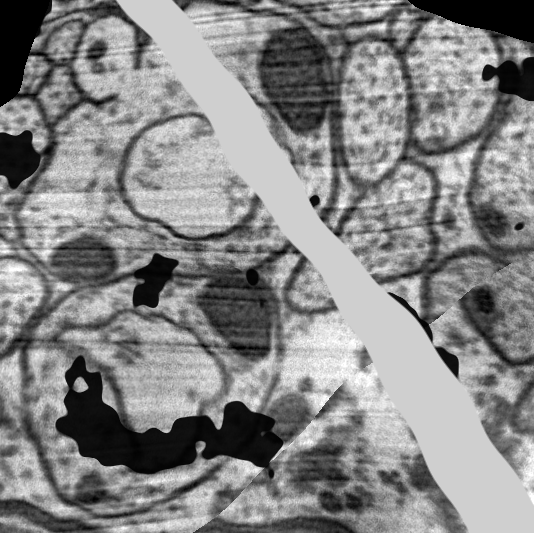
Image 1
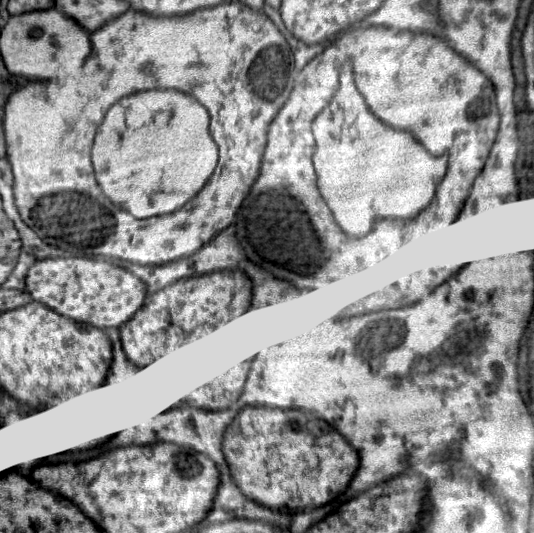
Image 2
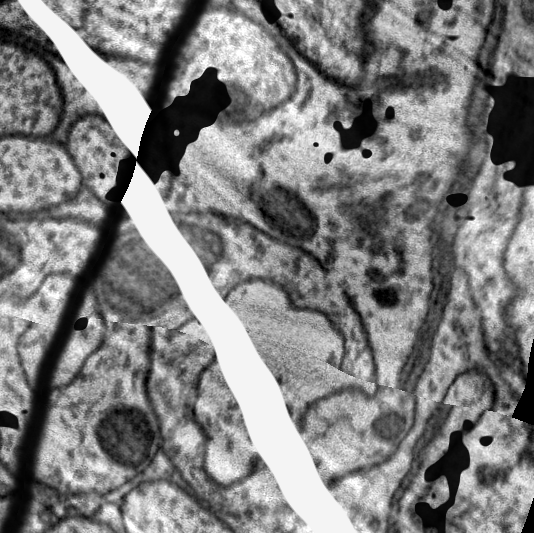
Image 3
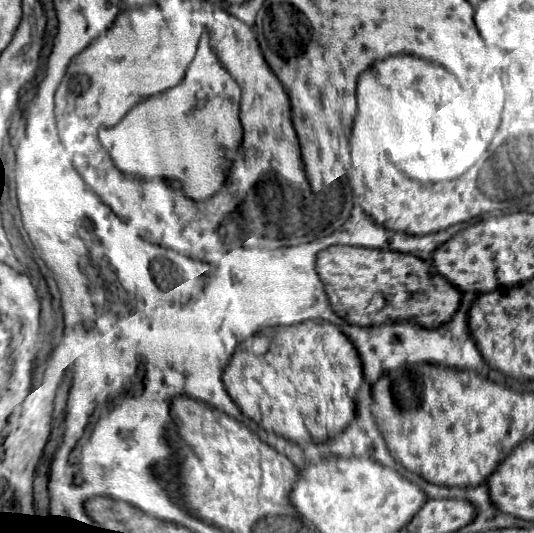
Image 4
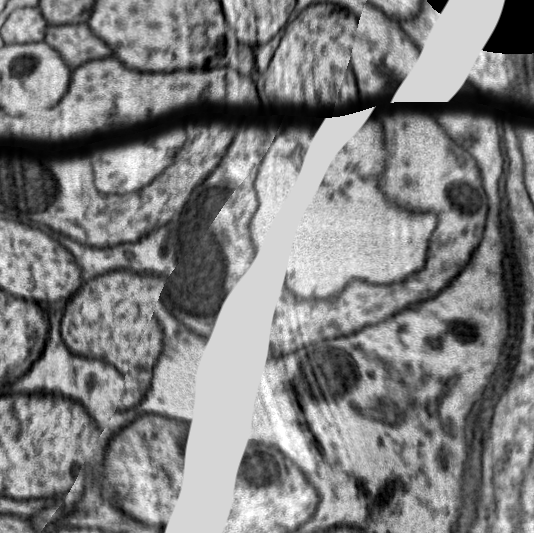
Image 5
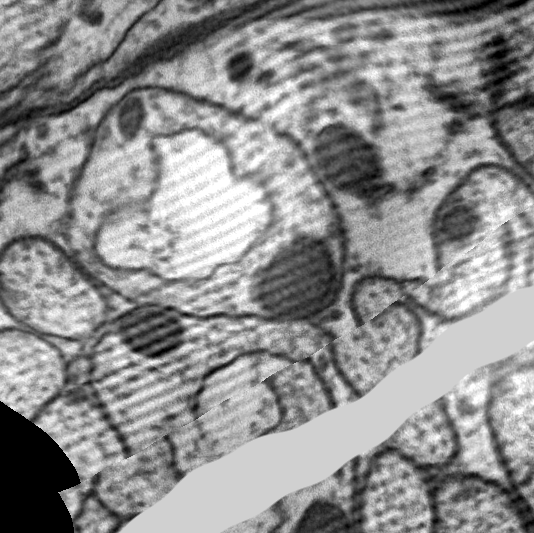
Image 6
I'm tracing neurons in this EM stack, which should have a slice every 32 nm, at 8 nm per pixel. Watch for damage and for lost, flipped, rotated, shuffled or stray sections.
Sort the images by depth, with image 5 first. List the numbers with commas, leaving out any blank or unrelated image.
5, 6, 3, 1, 2, 4

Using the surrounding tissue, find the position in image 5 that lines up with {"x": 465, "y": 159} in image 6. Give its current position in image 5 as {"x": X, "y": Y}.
{"x": 330, "y": 485}

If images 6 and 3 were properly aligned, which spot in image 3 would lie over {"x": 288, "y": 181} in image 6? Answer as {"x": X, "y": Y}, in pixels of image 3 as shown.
{"x": 278, "y": 261}

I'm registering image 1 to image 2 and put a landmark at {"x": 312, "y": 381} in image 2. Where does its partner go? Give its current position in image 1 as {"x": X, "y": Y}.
{"x": 333, "y": 367}

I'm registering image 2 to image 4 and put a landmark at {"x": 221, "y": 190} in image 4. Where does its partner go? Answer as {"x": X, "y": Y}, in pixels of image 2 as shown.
{"x": 335, "y": 217}

